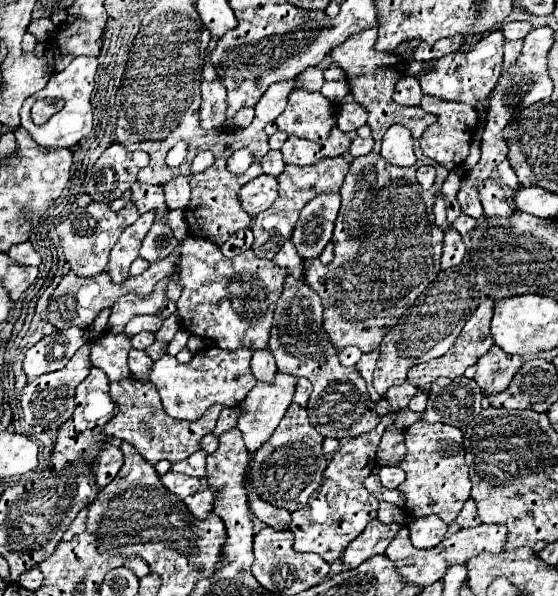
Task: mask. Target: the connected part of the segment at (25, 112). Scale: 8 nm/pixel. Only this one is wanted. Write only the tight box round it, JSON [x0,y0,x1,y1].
[21,57,97,149]

